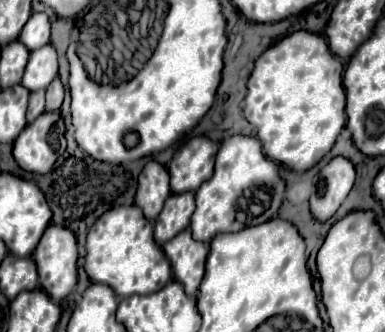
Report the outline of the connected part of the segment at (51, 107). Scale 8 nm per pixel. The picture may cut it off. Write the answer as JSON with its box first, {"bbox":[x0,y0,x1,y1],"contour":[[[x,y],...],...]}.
{"bbox":[46,78,64,112],"contour":[[[56,78],[46,90],[46,112],[60,110],[62,102],[64,102],[64,88],[60,84],[60,78]]]}

